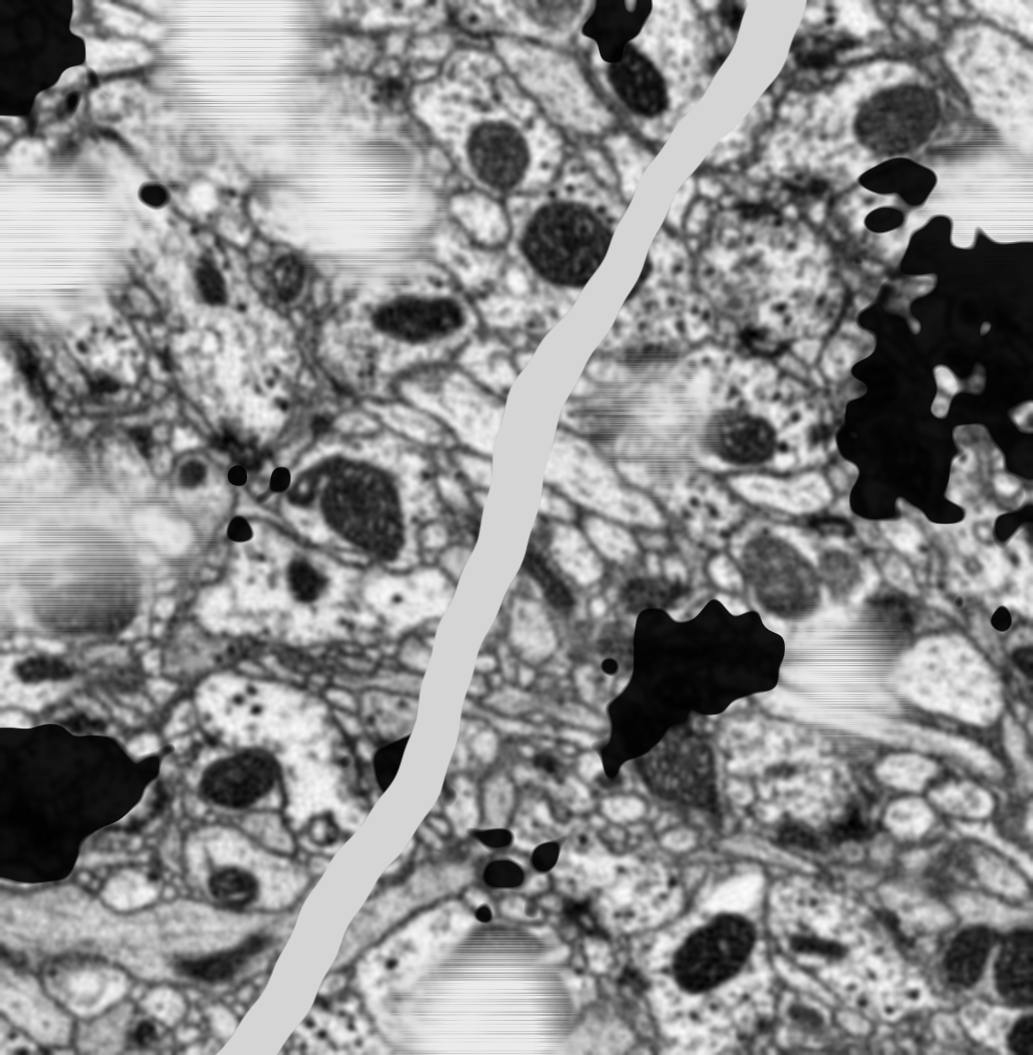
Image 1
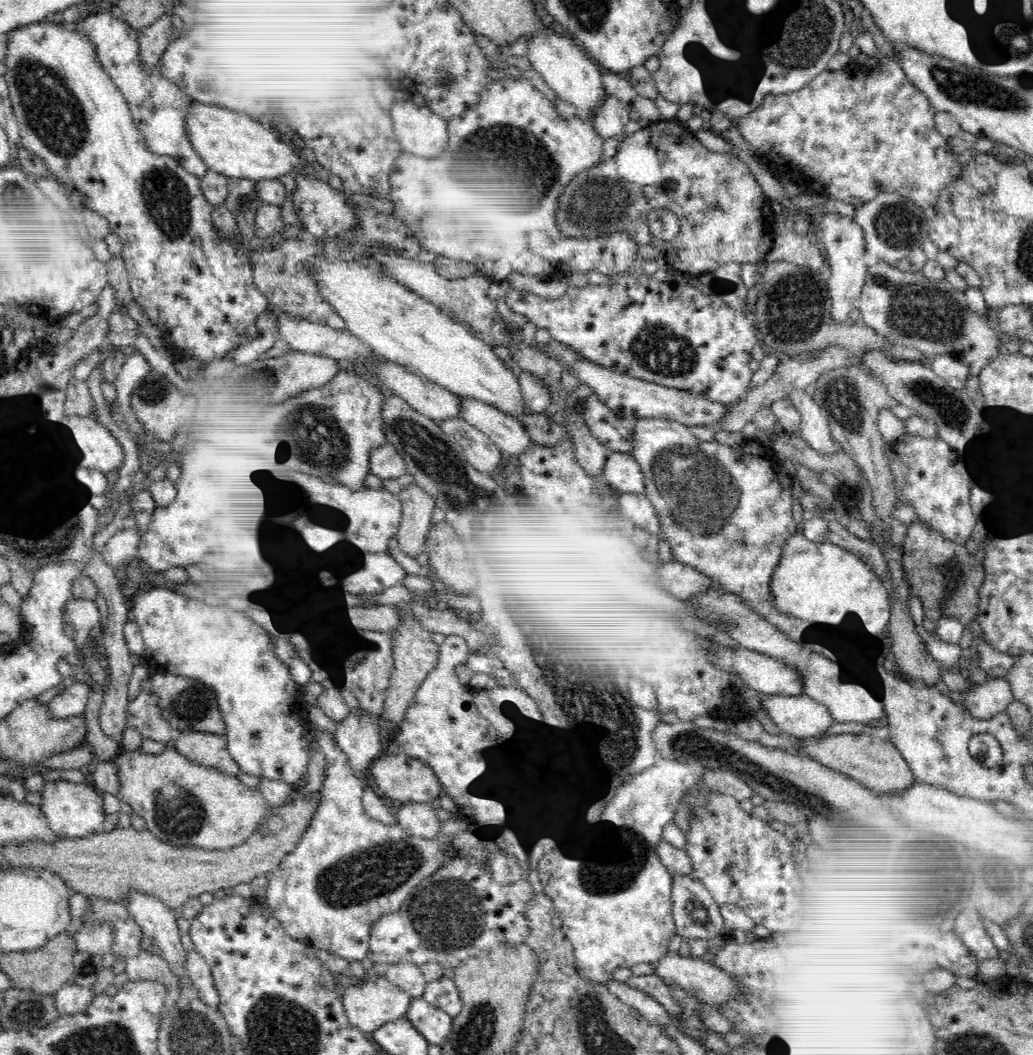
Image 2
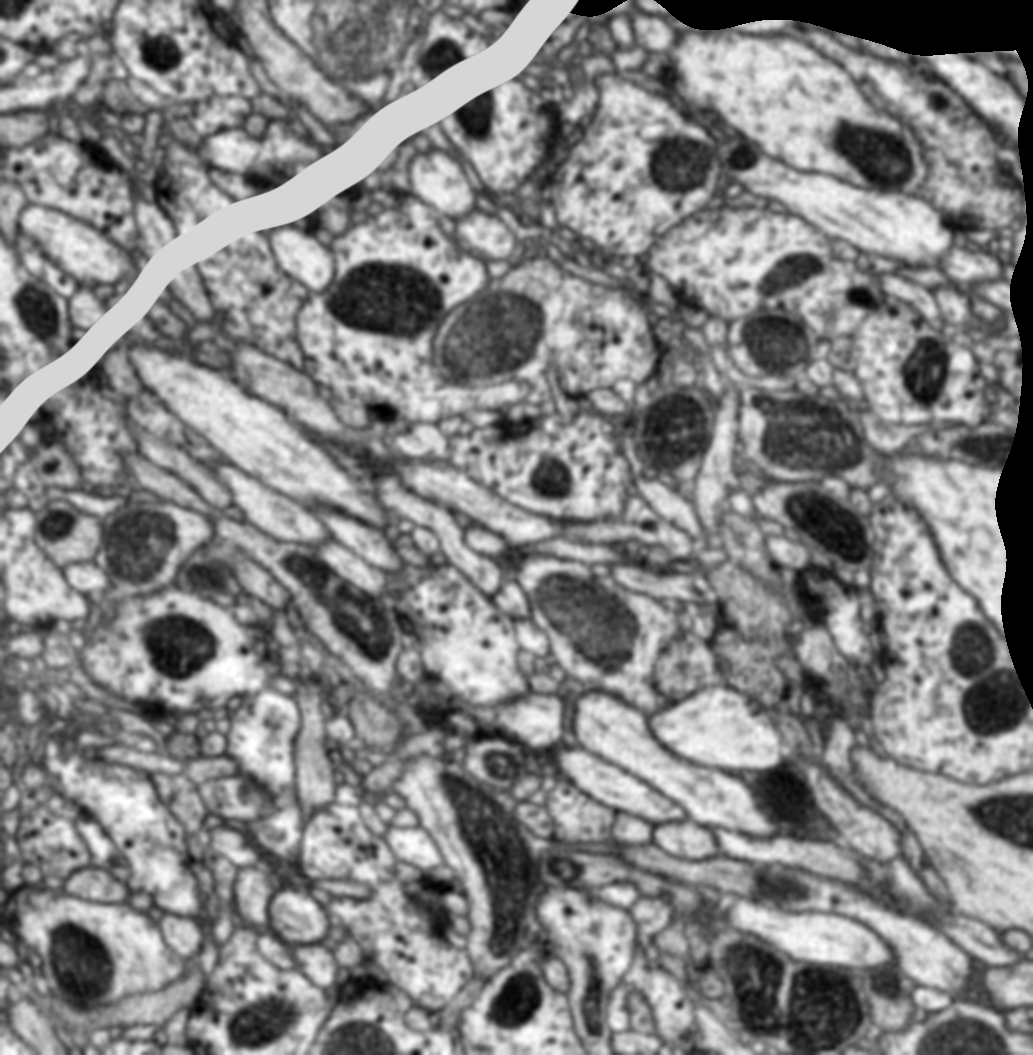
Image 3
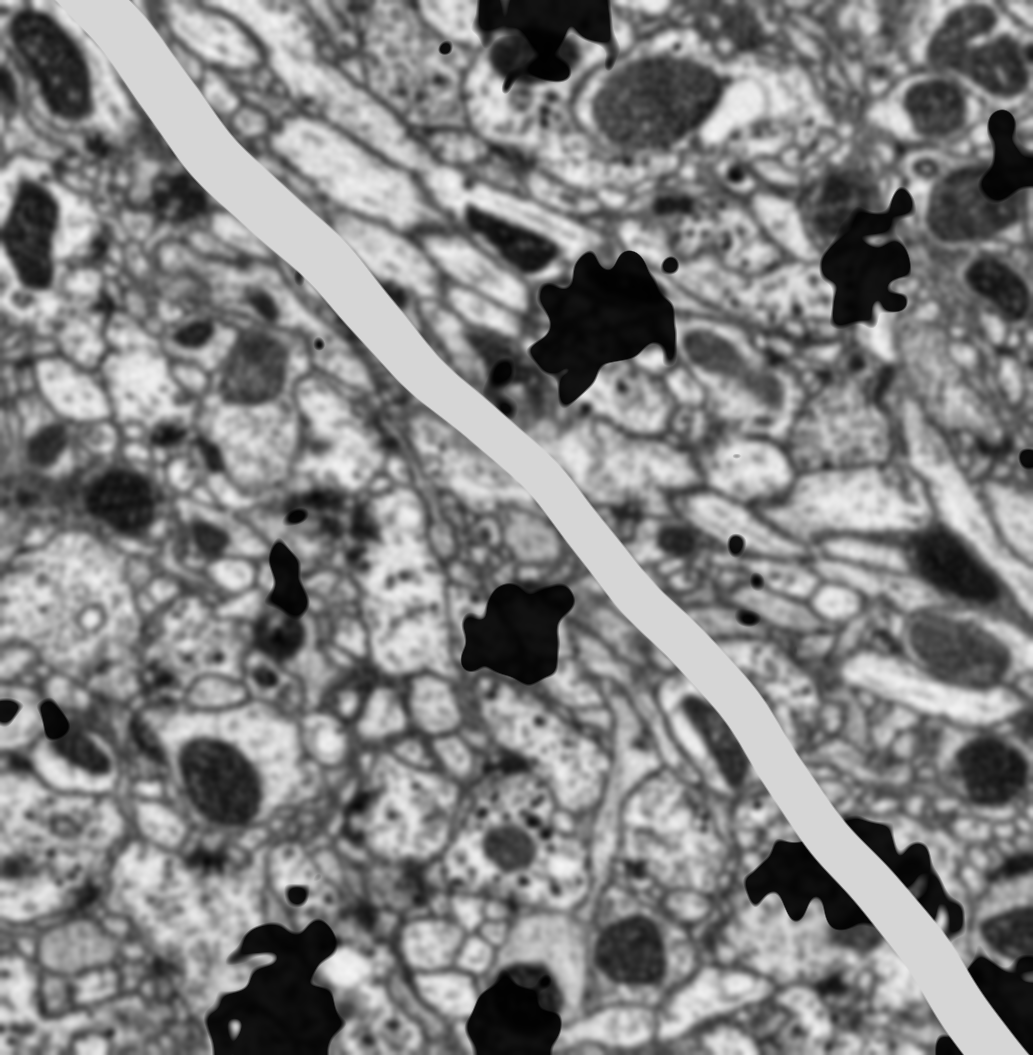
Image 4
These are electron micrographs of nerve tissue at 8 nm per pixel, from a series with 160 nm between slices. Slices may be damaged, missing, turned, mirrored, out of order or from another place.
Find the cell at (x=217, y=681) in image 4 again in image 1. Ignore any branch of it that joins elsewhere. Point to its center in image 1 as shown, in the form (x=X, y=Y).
(x=269, y=829)

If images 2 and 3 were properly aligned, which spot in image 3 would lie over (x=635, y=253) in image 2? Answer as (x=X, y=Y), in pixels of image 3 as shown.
(x=528, y=381)

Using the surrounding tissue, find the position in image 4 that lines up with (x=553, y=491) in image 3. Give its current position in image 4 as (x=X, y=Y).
(x=724, y=257)

